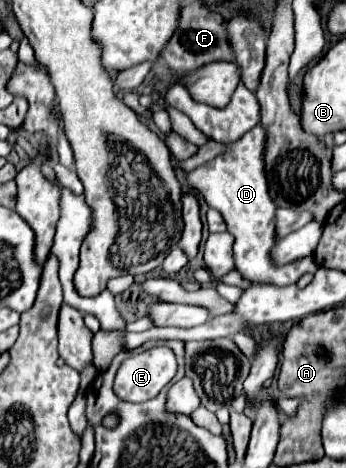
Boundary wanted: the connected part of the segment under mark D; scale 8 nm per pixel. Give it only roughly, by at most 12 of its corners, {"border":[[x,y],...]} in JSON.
{"border":[[265,129],[187,173],[235,237],[249,283],[293,285],[313,257],[273,261]]}

